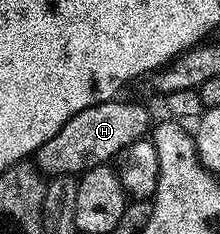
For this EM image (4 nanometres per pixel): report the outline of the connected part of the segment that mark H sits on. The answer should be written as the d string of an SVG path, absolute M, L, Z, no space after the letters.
M114 99L79 111L43 147L35 154L35 164L45 175L80 175L91 167L112 162L131 143L142 140L150 132L149 109L145 105L136 105L133 101Z

